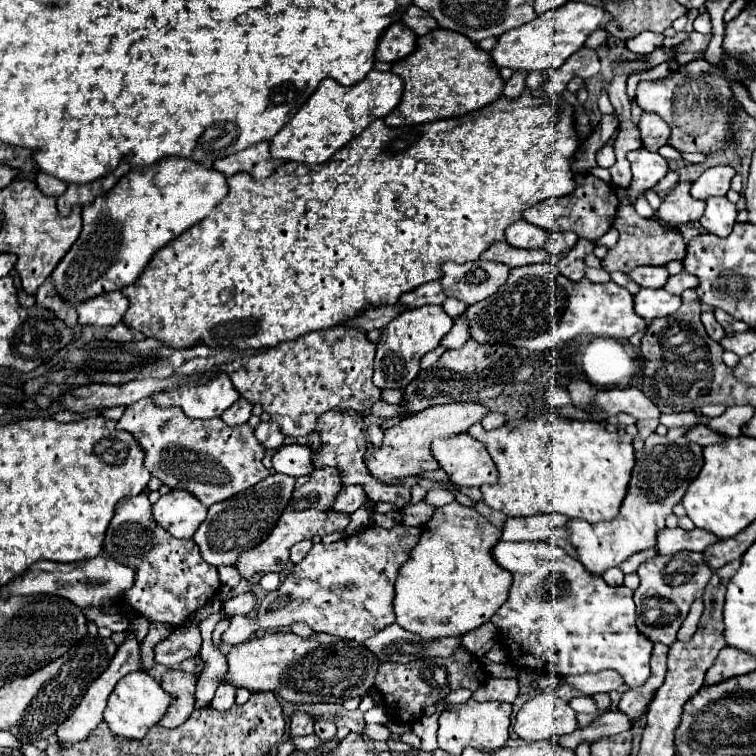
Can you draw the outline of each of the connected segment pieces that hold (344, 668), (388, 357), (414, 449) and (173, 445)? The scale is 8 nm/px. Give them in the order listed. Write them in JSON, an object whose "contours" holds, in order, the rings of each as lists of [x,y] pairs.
{"contours":[[[[265,634],[263,638],[253,638],[241,646],[231,648],[227,654],[229,662],[229,674],[227,682],[233,682],[237,688],[249,688],[251,692],[269,690],[277,696],[281,696],[287,702],[343,702],[347,698],[361,698],[373,688],[375,672],[379,668],[377,656],[369,652],[367,646],[355,640],[345,638],[333,638],[331,634],[313,634],[309,638],[301,638],[295,634]]],[[[421,306],[415,310],[401,312],[395,320],[381,328],[373,382],[379,388],[405,388],[419,372],[419,358],[425,352],[437,348],[439,340],[451,330],[451,326],[453,318],[443,310],[443,306]]],[[[449,402],[441,406],[427,408],[423,412],[417,412],[413,416],[407,416],[397,426],[385,430],[385,438],[381,448],[373,450],[373,454],[367,460],[367,468],[373,476],[377,476],[381,482],[415,476],[427,470],[437,470],[437,460],[431,454],[431,442],[439,436],[453,436],[459,432],[469,430],[475,422],[481,422],[489,414],[489,408],[479,402]]],[[[145,398],[129,406],[117,426],[131,432],[147,450],[145,466],[151,476],[157,476],[151,477],[147,485],[149,492],[157,491],[162,482],[169,488],[181,486],[195,494],[205,506],[211,506],[255,486],[269,476],[269,470],[261,462],[265,450],[257,442],[249,424],[231,428],[221,422],[221,418],[193,420],[185,416],[181,408],[159,408]]]]}

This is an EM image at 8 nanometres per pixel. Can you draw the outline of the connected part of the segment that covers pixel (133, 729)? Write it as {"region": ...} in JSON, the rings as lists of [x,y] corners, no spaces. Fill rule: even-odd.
{"region":[[[137,670],[137,672],[123,676],[117,682],[115,690],[109,696],[107,708],[105,708],[105,722],[109,724],[113,734],[123,736],[123,738],[141,740],[145,738],[149,728],[155,726],[163,718],[169,704],[171,704],[171,696],[161,688],[161,684],[155,678],[151,678],[147,672]]]}

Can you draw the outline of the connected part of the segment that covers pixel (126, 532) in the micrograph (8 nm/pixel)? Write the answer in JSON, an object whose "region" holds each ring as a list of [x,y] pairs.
{"region":[[[145,492],[117,502],[103,550],[119,564],[135,570],[135,582],[129,590],[121,592],[119,604],[131,608],[137,616],[147,618],[149,622],[181,626],[195,610],[205,606],[221,586],[217,568],[203,560],[193,540],[173,538],[155,522]]]}

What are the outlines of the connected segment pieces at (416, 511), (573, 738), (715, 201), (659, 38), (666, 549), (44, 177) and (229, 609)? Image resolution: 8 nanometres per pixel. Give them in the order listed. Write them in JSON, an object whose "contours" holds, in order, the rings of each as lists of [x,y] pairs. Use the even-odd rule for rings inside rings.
{"contours":[[[[424,501],[415,505],[408,505],[403,509],[403,523],[406,526],[422,527],[430,520],[435,510],[435,507]]],[[[609,710],[609,712],[601,714],[595,722],[591,722],[585,730],[575,730],[571,734],[565,734],[565,738],[555,738],[555,742],[557,742],[557,746],[575,750],[581,740],[595,742],[597,738],[613,736],[613,734],[619,734],[625,730],[633,730],[633,722],[629,720],[629,716],[625,716],[621,710]]],[[[707,198],[707,208],[705,214],[701,216],[701,226],[717,236],[729,236],[733,226],[735,226],[735,218],[737,218],[737,210],[735,204],[729,202],[727,198]]],[[[641,32],[639,36],[631,38],[625,42],[625,46],[635,52],[635,54],[651,54],[655,48],[659,48],[663,44],[665,36],[657,34],[657,32]]],[[[663,528],[657,536],[657,552],[659,554],[673,554],[679,550],[693,550],[693,552],[703,552],[707,546],[715,544],[719,538],[713,536],[707,530],[693,528],[693,530],[683,530],[683,528]]],[[[41,172],[37,174],[37,186],[45,196],[53,196],[53,198],[59,198],[67,190],[65,182],[61,182],[49,174],[41,174]]],[[[247,592],[247,594],[241,594],[241,596],[235,596],[235,598],[229,598],[225,604],[223,604],[227,616],[247,616],[253,608],[255,608],[255,594],[253,592]]]]}

